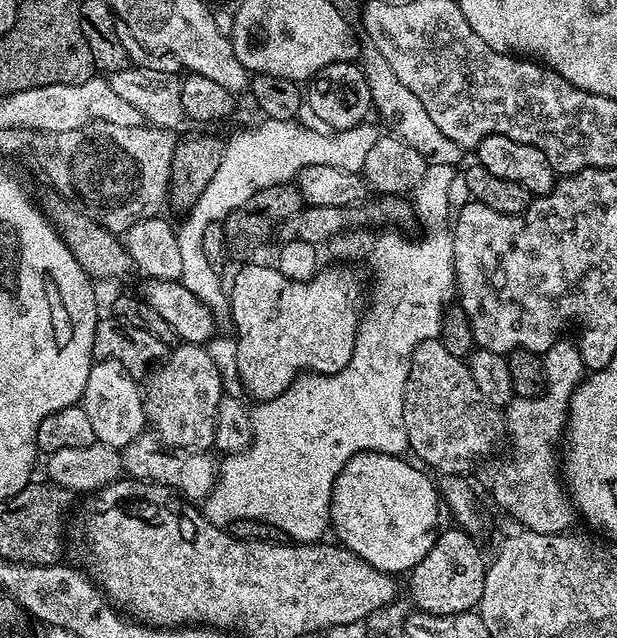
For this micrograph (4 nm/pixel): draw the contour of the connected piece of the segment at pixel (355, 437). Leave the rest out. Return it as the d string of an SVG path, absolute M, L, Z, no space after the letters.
M372 45L366 46L361 55L361 66L367 79L368 89L371 91L370 104L372 108L378 111L384 123L390 128L390 134L394 137L403 139L404 142L411 144L415 151L419 151L426 161L426 169L423 173L423 179L419 179L417 187L413 189L413 206L416 220L420 221L423 227L423 238L409 239L399 233L395 229L387 229L380 232L377 236L375 247L371 254L371 262L373 261L373 273L377 276L377 282L373 285L373 294L369 297L369 310L364 310L363 316L360 318L357 326L357 342L355 343L355 351L351 355L351 363L347 363L347 367L343 367L343 371L331 373L322 371L305 371L302 372L292 385L287 387L287 391L283 391L275 399L270 401L262 401L252 410L253 419L253 438L251 443L244 449L242 453L230 453L220 458L217 467L217 481L213 485L212 491L203 502L203 512L205 518L209 520L211 525L221 525L221 509L229 509L229 517L234 521L239 519L259 519L263 523L271 523L275 527L279 527L279 531L283 531L286 538L293 543L317 543L322 540L321 537L331 529L329 519L329 504L331 503L331 495L333 494L333 484L339 475L339 471L343 471L343 467L352 457L367 451L375 451L376 453L395 453L404 454L409 449L409 440L407 439L407 427L403 423L403 407L405 406L405 388L407 387L407 379L409 378L409 364L411 363L411 355L415 351L415 347L419 347L421 341L436 341L441 336L441 324L445 322L445 310L449 308L454 300L457 292L457 276L455 275L454 263L454 239L451 226L451 213L449 217L449 205L451 203L451 191L455 181L455 171L451 167L457 164L463 156L464 150L461 145L455 143L453 139L449 139L431 120L431 115L420 102L418 98L395 76L395 71L388 66L387 59L380 55L377 48Z

